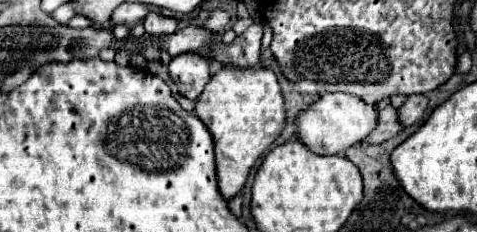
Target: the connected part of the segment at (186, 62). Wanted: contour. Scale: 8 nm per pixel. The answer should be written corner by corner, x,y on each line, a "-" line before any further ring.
197,53
177,55
169,63
169,75
171,75
173,83
177,85
179,95
195,101
211,79
209,61
205,61

